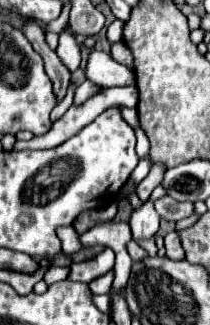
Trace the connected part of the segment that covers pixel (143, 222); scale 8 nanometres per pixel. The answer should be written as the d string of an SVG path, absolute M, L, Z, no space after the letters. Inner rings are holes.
M149 199L139 209L135 209L131 219L129 219L129 225L131 225L131 231L133 231L133 239L139 241L139 239L155 237L155 233L159 229L159 221L161 221L161 217L155 211L153 201Z

